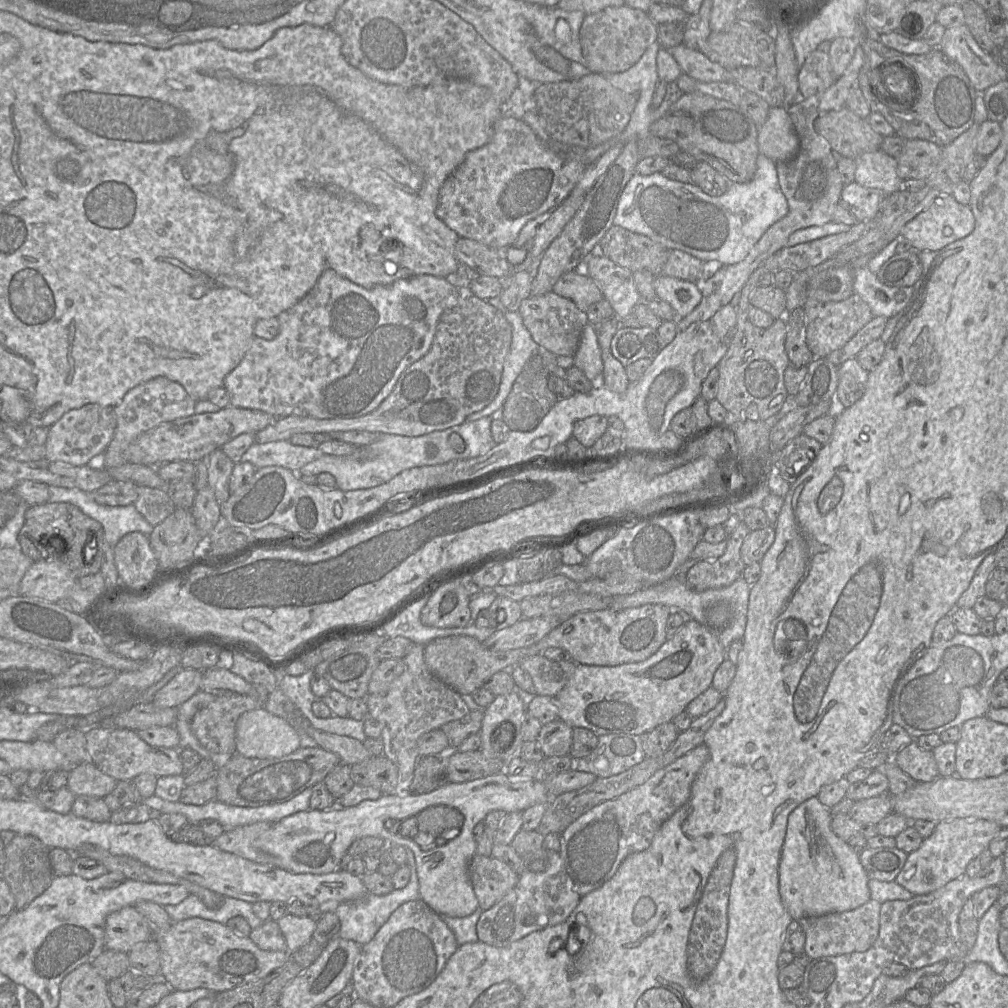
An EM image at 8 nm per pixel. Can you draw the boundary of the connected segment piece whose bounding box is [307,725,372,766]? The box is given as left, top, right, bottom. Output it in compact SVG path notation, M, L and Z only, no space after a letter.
M311 725L307 728L307 734L317 742L318 747L336 754L346 765L360 763L372 756L363 742L357 739L327 733Z

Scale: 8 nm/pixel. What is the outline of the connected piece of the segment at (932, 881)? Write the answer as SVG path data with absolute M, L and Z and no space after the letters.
M955 818L939 822L920 847L908 854L894 881L913 895L933 892L963 875L967 865L989 847L990 841L1001 829L1002 827L995 822L984 819Z

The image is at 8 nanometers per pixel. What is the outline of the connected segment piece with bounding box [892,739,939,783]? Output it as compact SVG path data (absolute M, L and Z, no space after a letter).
M915 739L894 754L892 759L917 783L931 782L939 777L938 766L932 752L921 749Z

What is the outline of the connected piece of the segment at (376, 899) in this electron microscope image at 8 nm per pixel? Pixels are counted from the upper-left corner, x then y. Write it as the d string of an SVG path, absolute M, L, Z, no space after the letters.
M406 848L406 853L407 865L411 870L409 883L404 888L394 889L392 892L386 895L375 895L368 893L365 897L359 900L341 903L335 910L335 913L337 914L341 923L339 937L346 940L352 940L361 947L374 938L376 933L387 922L391 914L400 905L409 901L420 900L419 881L414 853L409 848Z

